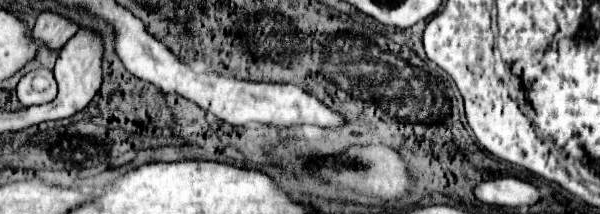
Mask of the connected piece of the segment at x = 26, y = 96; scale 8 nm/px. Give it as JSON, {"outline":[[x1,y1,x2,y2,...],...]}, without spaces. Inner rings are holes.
{"outline":[[46,68,32,70,26,76,20,78,16,86,18,100,24,106,34,106,34,104,46,104,56,98,56,80,54,74]]}

